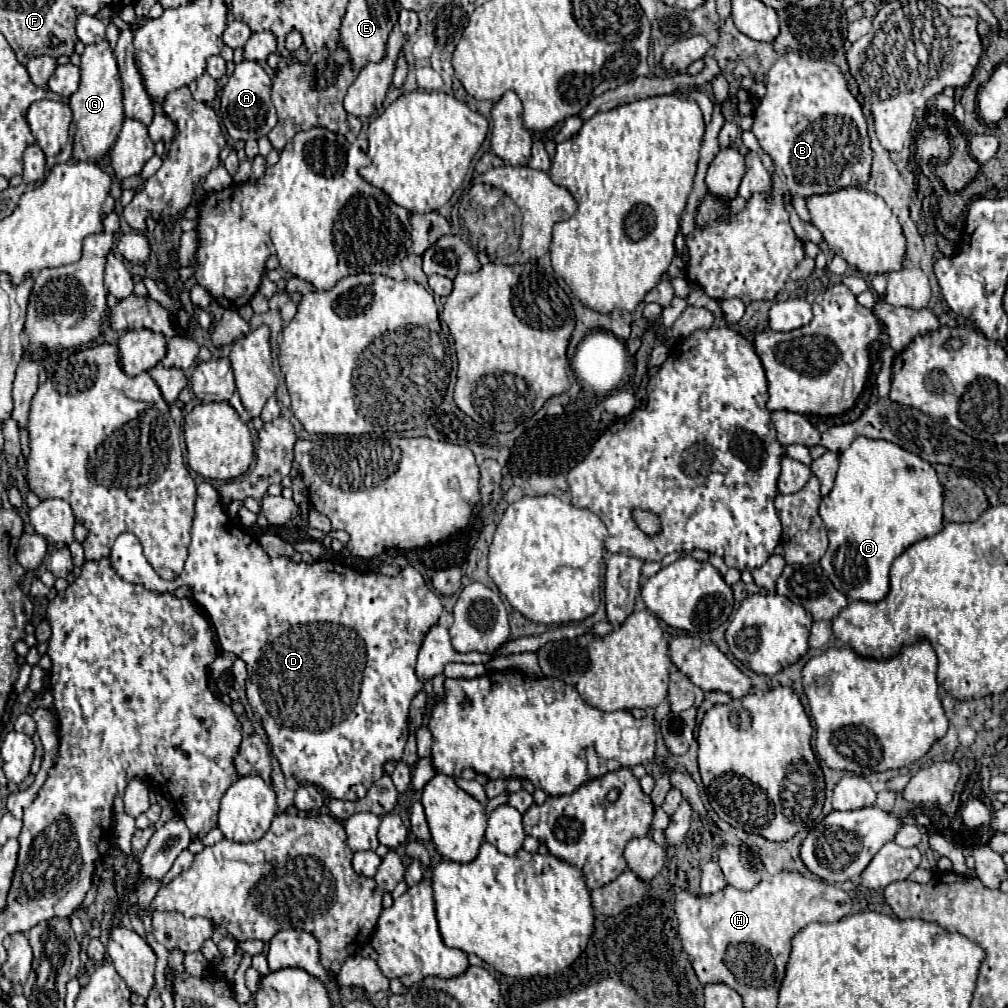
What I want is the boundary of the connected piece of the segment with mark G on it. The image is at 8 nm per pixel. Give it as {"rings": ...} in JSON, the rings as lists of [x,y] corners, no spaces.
{"rings":[[[108,41],[86,45],[80,55],[80,87],[70,97],[70,107],[74,113],[74,123],[78,127],[74,137],[74,159],[100,161],[112,147],[124,119],[122,109],[122,81],[116,63],[116,55]]]}

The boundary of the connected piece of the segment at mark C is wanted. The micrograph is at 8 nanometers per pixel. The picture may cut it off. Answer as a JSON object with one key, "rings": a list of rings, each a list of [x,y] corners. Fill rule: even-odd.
{"rings":[[[858,437],[852,445],[840,453],[840,467],[836,473],[834,487],[828,497],[820,503],[820,517],[828,529],[830,545],[820,559],[822,569],[838,591],[854,601],[882,601],[890,591],[888,571],[892,561],[908,549],[912,543],[936,535],[944,527],[942,519],[942,485],[930,463],[914,453],[890,443]]]}

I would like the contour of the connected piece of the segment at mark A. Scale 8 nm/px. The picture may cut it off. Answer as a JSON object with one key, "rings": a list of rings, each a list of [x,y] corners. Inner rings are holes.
{"rings":[[[242,61],[236,65],[234,73],[228,77],[228,83],[222,89],[220,97],[220,111],[222,111],[222,121],[228,131],[228,135],[238,141],[248,141],[248,139],[260,139],[268,135],[274,125],[278,123],[274,103],[270,99],[270,89],[272,89],[272,79],[266,75],[266,71],[256,63],[256,61]]]}

